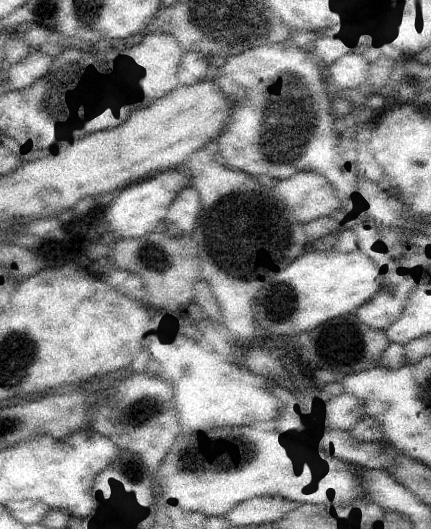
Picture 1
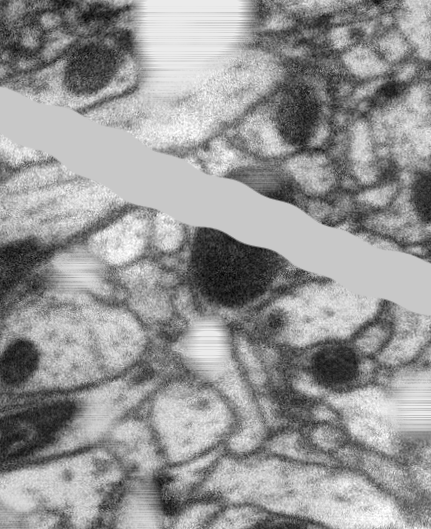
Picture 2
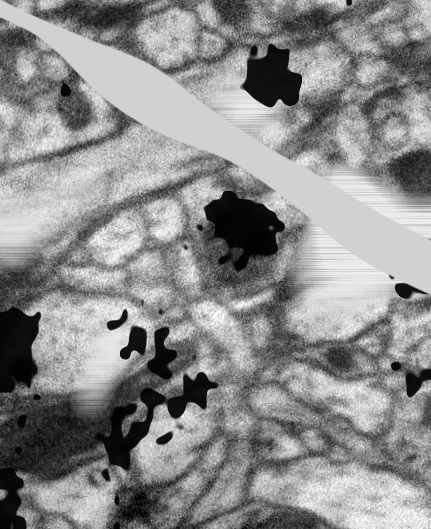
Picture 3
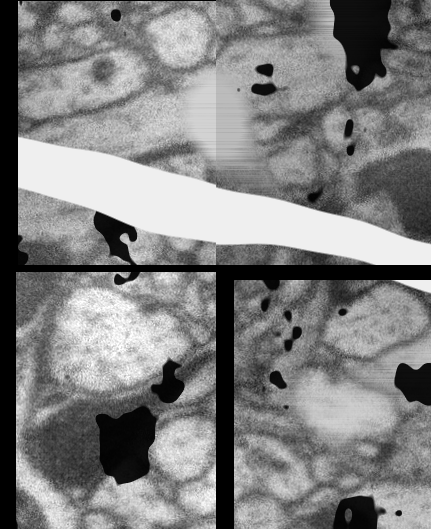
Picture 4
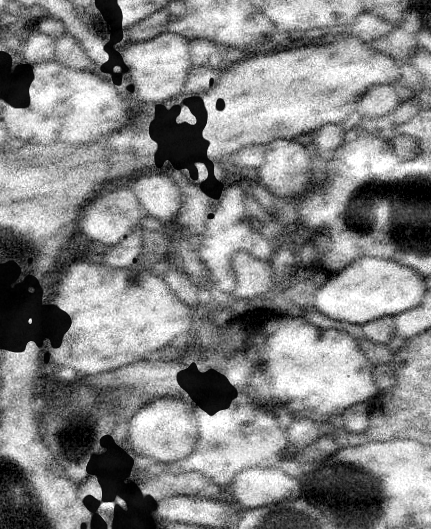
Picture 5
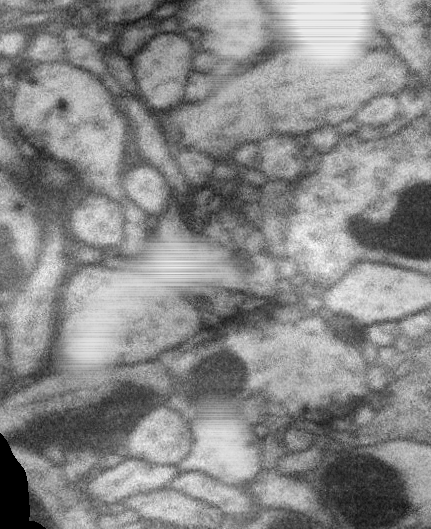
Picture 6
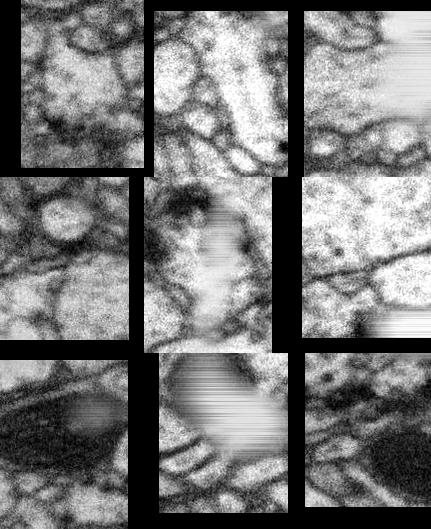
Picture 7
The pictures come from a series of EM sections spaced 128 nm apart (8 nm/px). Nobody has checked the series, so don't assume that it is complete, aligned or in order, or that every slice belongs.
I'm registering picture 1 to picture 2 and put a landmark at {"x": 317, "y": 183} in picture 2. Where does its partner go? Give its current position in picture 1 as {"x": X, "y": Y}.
{"x": 309, "y": 202}

